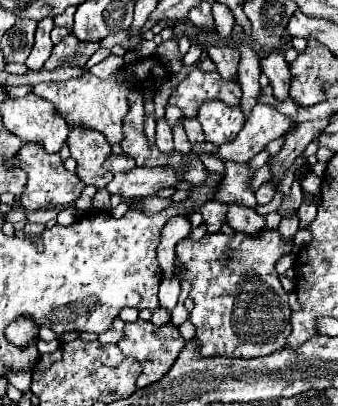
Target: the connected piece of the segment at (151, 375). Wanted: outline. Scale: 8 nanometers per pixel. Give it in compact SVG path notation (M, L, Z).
M139 319L137 323L127 323L125 333L127 333L127 337L119 343L119 349L127 357L135 357L143 365L143 375L137 381L137 389L159 381L159 377L163 377L171 369L171 365L179 357L181 349L185 347L185 339L181 337L179 329L175 325L171 325L171 323L167 323L163 327L155 327L153 323L147 323L147 321Z

